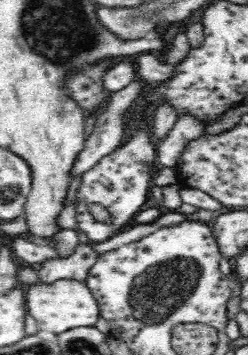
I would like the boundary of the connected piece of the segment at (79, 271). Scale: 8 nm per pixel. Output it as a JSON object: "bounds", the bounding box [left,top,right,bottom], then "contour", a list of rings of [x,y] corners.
{"bounds":[39,245,97,286],"contour":[[[77,245],[73,255],[65,259],[52,259],[48,263],[41,264],[39,269],[39,282],[43,286],[51,286],[59,279],[75,279],[86,283],[87,271],[95,265],[97,251],[93,245]]]}

